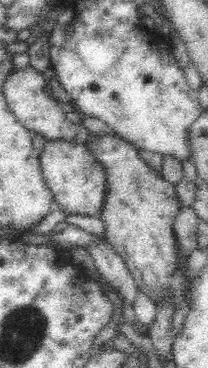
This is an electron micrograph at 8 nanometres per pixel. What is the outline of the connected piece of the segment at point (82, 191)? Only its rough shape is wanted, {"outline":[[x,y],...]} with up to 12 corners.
{"outline":[[75,137],[46,138],[42,177],[67,214],[99,216],[105,174]]}

